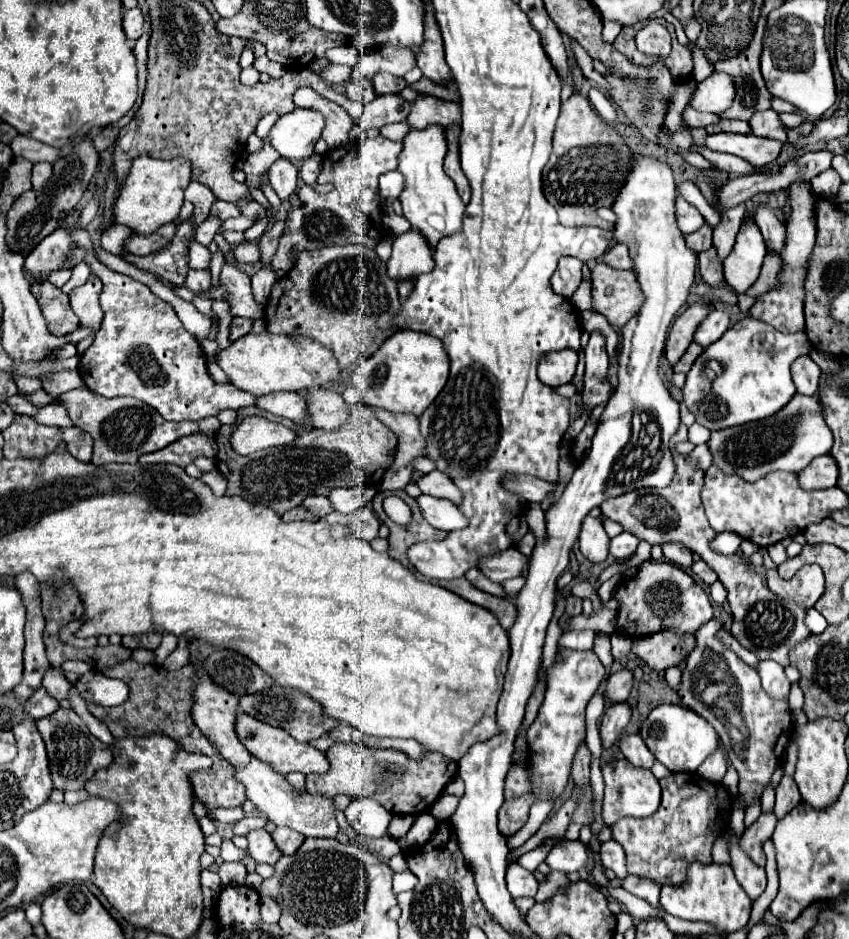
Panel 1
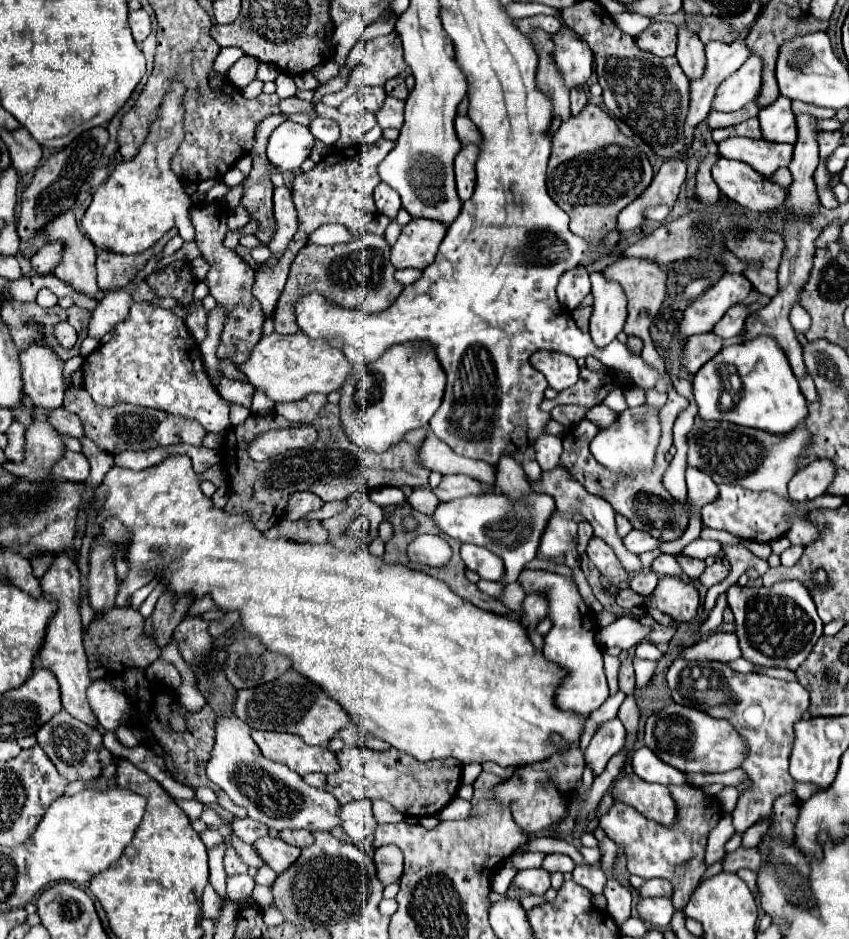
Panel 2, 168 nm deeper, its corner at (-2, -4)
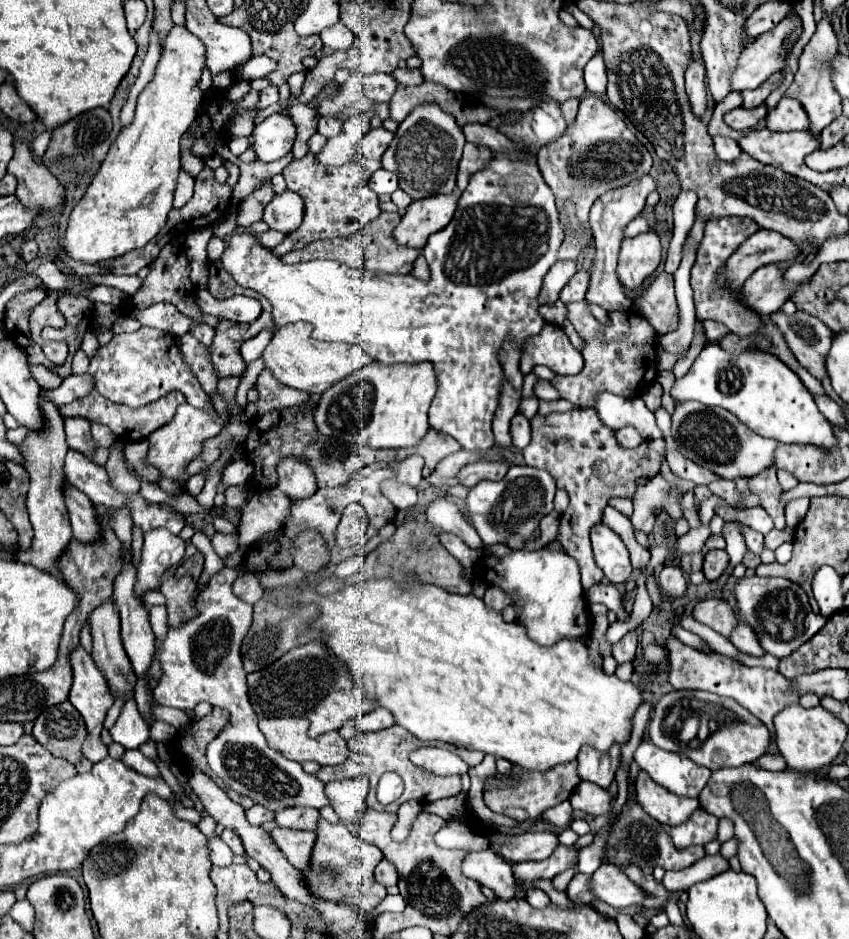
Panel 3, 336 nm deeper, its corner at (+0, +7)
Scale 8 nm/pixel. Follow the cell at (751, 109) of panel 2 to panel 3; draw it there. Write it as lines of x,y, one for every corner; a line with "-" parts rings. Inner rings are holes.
783,72
773,74
769,80
765,80
765,84
761,84
761,88
745,90
743,92
743,106
745,108
757,108
757,104
763,104
765,98
781,84
781,80
783,80

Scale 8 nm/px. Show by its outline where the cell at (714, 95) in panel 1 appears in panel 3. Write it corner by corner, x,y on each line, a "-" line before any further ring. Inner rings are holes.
791,14
781,20
777,28
757,36
755,42
741,54
731,88
741,92
753,90
759,88
775,72
781,72
789,56
789,50
785,50
785,40
797,26
801,26
801,18
797,14

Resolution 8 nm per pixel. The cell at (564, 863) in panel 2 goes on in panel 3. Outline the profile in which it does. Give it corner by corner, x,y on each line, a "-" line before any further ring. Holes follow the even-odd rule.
499,832
489,836
491,844
499,844
498,853
509,862
523,860
545,860
557,848
559,840
551,832
523,832
515,836
499,836

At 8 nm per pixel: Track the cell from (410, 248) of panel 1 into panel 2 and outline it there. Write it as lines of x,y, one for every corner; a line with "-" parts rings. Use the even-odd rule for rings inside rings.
413,219
403,227
397,243
391,247
391,263
395,269
419,269
431,265
445,237
447,227
431,219

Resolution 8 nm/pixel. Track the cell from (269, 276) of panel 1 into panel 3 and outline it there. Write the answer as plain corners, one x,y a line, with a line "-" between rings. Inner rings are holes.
285,190
283,194
275,196
269,206
265,208
263,220
269,224
271,230
279,230
283,234
291,234
299,228
303,220
303,200
295,192

